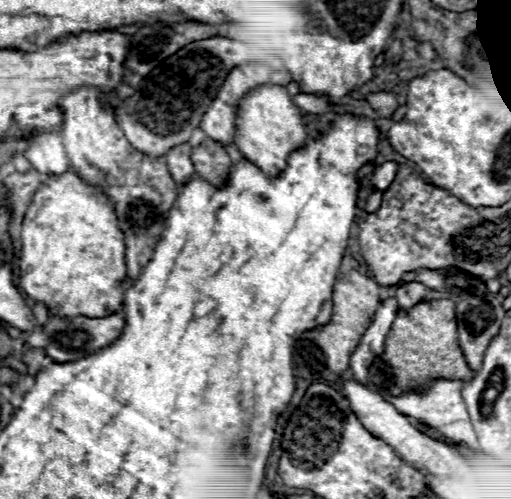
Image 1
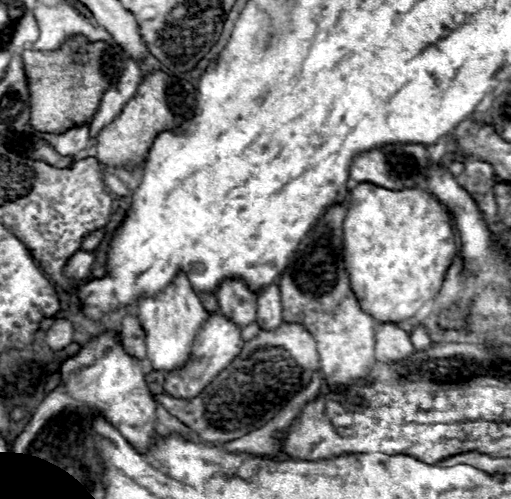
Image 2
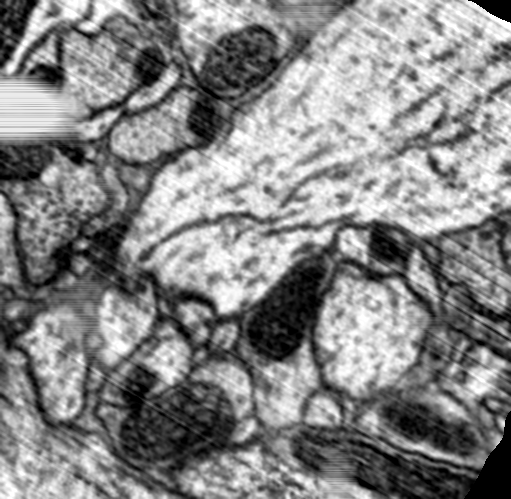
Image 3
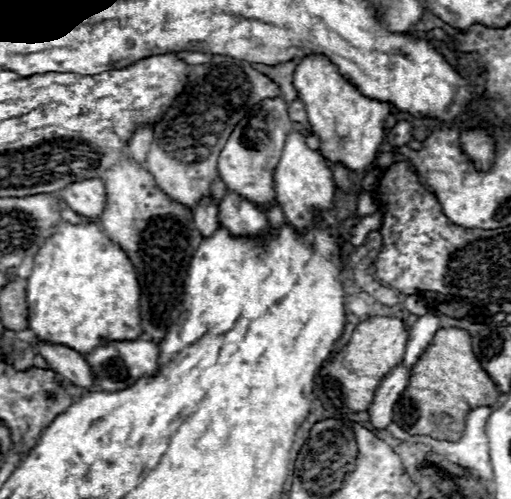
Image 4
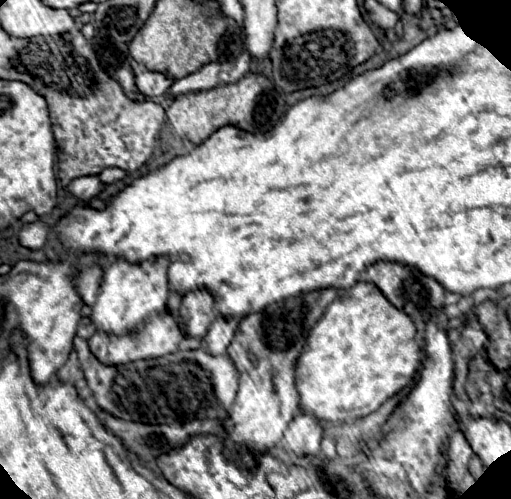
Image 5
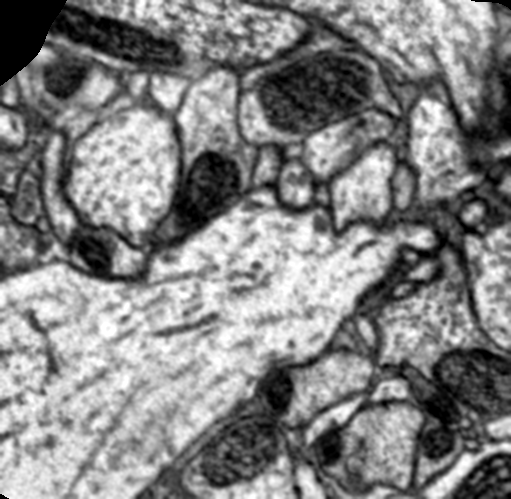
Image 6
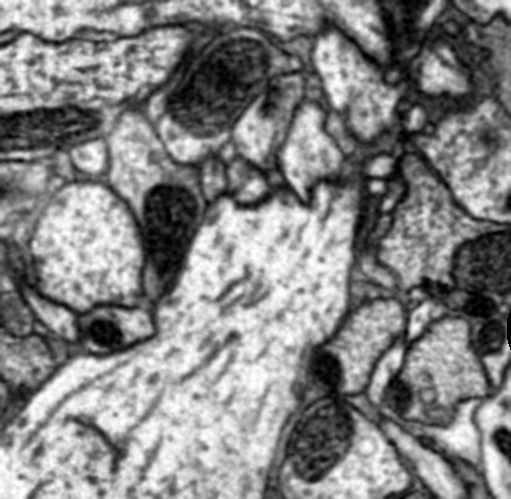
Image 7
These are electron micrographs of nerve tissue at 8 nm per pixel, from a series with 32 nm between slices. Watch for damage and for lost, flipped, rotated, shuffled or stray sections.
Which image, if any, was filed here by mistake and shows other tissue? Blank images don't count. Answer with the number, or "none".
none

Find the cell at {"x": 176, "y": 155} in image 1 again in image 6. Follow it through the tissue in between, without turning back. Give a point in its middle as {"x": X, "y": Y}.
{"x": 270, "y": 159}

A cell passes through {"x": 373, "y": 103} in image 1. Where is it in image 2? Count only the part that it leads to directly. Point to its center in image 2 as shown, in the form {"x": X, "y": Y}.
{"x": 60, "y": 334}

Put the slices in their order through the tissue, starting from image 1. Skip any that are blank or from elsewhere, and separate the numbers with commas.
1, 5, 2, 6, 7, 3, 4

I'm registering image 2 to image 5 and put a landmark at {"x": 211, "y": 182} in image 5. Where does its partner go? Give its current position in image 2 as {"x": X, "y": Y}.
{"x": 175, "y": 191}

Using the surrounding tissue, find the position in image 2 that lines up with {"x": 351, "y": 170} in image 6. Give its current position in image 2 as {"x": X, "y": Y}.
{"x": 189, "y": 330}

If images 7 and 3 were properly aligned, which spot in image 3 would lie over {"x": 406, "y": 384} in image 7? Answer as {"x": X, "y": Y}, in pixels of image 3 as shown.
{"x": 136, "y": 75}

